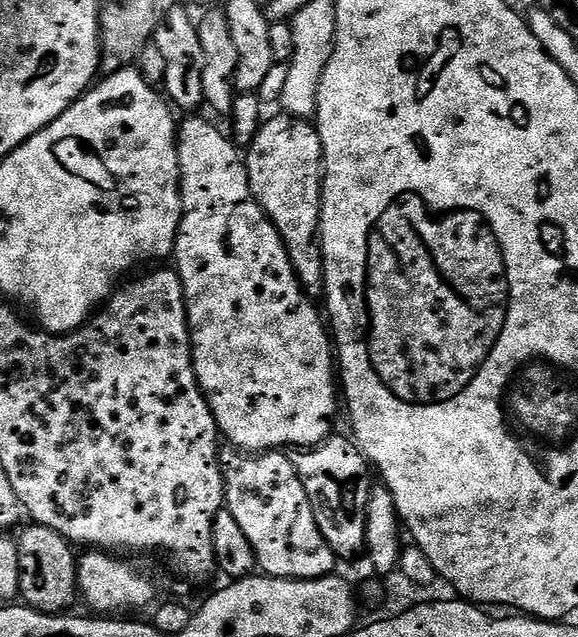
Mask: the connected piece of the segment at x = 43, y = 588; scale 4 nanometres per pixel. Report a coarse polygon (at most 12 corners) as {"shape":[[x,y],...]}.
{"shape":[[34,523],[18,534],[19,592],[43,613],[70,610],[77,553]]}

